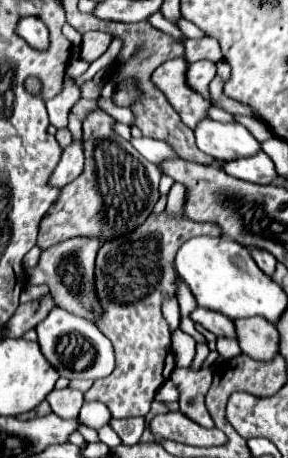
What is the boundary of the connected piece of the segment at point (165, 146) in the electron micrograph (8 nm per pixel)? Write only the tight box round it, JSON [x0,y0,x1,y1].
[133,137,179,165]

